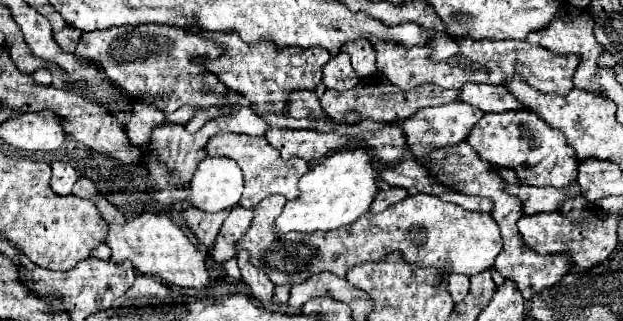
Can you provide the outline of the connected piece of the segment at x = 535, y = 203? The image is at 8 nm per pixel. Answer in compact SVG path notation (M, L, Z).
M517 184L517 186L507 186L507 192L523 202L525 214L555 212L559 210L559 204L563 204L563 196L581 196L579 184L567 188L567 192L559 192L559 188L531 188L525 184L521 186Z

